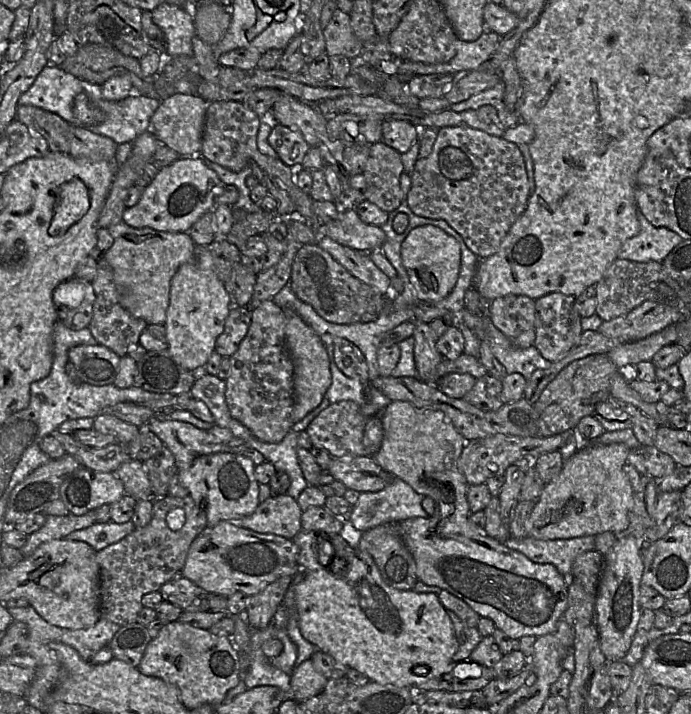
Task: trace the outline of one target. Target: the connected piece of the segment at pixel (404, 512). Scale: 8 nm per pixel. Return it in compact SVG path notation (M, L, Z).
M393 477L390 484L378 492L360 493L348 520L347 533L358 535L387 522L428 518L422 507L424 497L400 478Z

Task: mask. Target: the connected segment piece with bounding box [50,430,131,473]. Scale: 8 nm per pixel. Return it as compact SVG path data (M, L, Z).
M58 430L50 436L58 440L66 454L74 457L82 467L93 471L114 473L121 464L131 459L126 448L120 444L93 448L80 443L72 434L63 434Z

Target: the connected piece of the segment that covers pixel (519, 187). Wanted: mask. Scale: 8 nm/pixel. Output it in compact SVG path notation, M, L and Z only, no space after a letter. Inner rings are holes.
M454 126L438 129L431 154L418 158L407 203L418 216L445 220L463 237L468 248L484 259L499 250L504 236L526 210L530 195L524 156L515 143L467 126Z

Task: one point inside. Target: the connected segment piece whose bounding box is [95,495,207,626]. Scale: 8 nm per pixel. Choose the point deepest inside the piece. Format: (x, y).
(140, 563)

